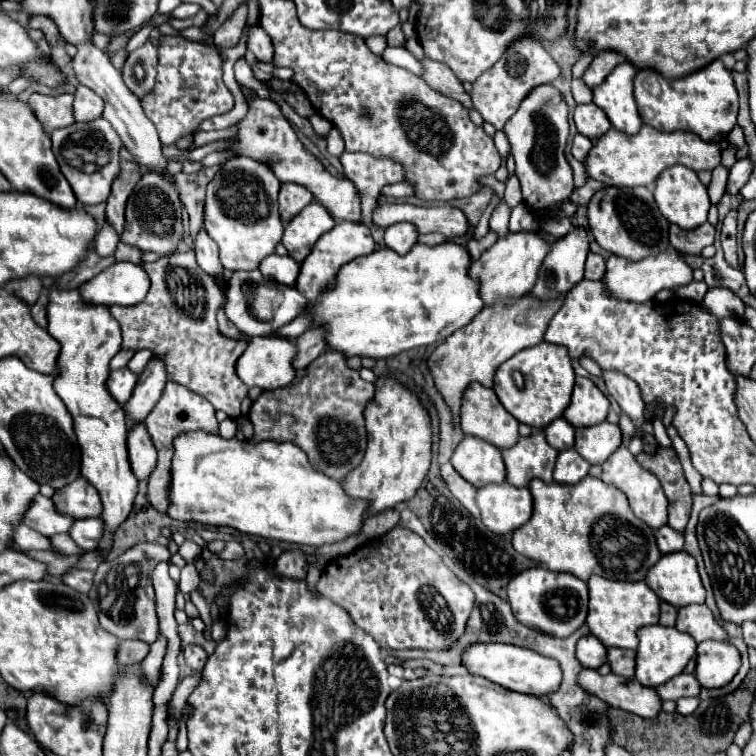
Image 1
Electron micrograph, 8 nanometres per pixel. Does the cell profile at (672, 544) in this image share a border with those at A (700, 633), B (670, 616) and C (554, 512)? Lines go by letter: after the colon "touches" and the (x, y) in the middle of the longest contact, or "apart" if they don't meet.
A: apart
B: apart
C: touches (657, 544)

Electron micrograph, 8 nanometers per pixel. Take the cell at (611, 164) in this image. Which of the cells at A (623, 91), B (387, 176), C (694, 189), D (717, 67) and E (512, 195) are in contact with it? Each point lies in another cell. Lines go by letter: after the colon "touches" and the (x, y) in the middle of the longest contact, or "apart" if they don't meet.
A: touches (627, 132)
B: apart
C: touches (673, 166)
D: touches (681, 130)
E: apart

